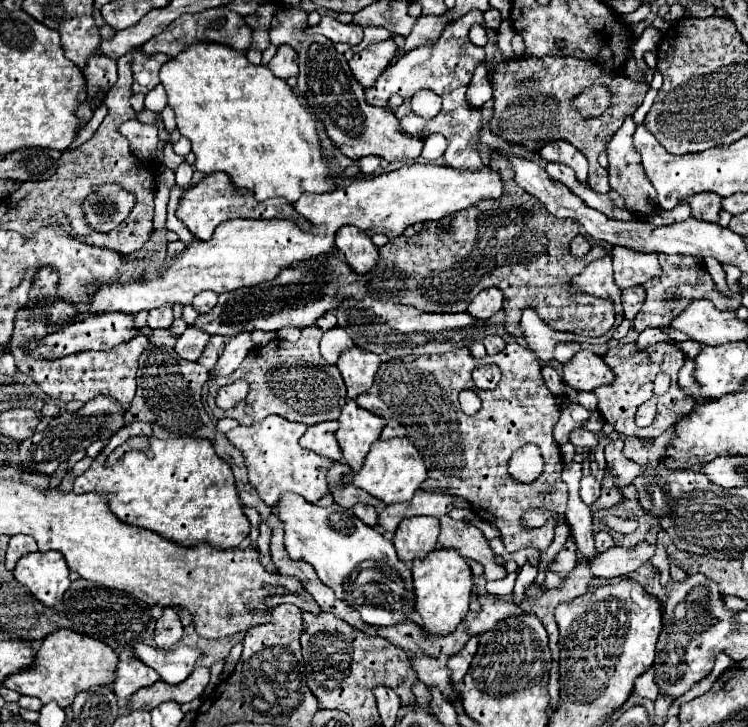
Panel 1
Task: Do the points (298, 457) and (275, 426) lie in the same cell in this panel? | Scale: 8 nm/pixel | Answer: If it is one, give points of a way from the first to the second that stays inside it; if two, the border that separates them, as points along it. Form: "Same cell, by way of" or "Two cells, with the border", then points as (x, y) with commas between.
Same cell, by way of (292, 440)

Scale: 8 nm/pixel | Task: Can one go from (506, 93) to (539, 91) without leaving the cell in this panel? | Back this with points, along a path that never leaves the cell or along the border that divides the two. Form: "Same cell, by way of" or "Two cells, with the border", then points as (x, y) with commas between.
Same cell, by way of (522, 92)

